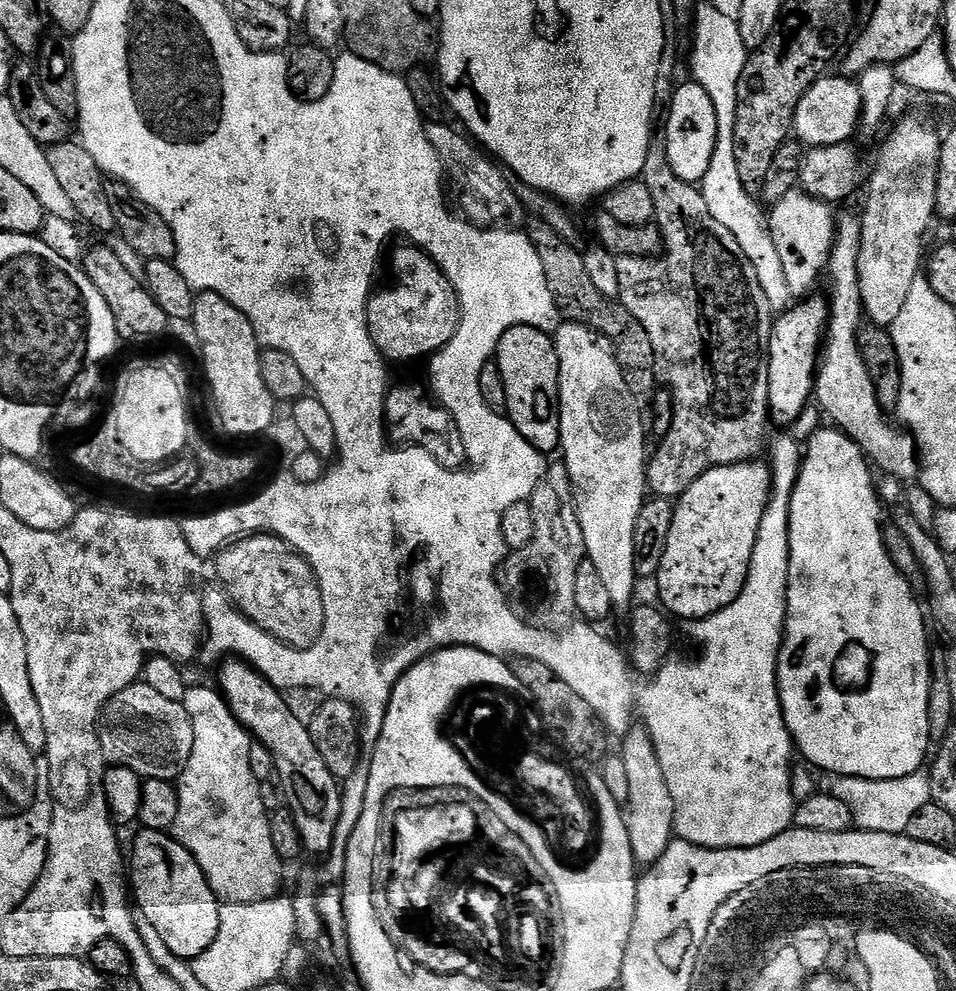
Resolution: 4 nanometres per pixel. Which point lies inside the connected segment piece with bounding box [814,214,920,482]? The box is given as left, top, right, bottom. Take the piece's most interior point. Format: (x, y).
(846, 393)

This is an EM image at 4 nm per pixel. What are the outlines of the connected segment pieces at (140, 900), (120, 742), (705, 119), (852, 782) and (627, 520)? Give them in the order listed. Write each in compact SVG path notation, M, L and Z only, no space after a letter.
M140 830L132 844L130 892L139 915L162 934L176 956L191 962L214 942L220 929L221 901L213 894L198 862L168 832Z
M143 682L131 684L110 698L98 721L105 761L118 768L134 770L134 774L144 780L175 781L184 771L190 750L194 750L194 742L191 738L172 740L176 732L172 716L184 716L183 703L162 698L158 690L150 690L150 686Z
M688 82L675 89L672 94L672 105L668 108L668 122L663 125L662 131L666 134L666 154L670 158L670 166L678 178L687 184L699 185L703 181L706 170L710 170L710 158L714 158L716 139L718 138L718 118L715 117L714 102L710 94L700 84Z
M924 770L915 776L889 780L863 780L857 776L839 776L830 772L819 777L818 788L823 795L838 798L838 802L846 802L846 806L850 806L853 825L862 832L907 833L914 814L918 814L922 806L933 803L932 778Z
M571 322L561 323L554 333L556 341L556 353L560 363L560 446L559 451L564 452L562 462L570 474L572 483L572 493L576 499L576 509L578 510L578 522L582 526L582 538L584 539L584 550L586 558L594 562L594 570L598 570L598 575L610 593L610 602L617 613L631 613L634 607L632 599L636 596L636 555L634 554L634 530L638 522L638 514L646 507L644 492L646 493L646 452L644 456L644 432L646 436L646 420L640 417L641 405L635 396L630 394L630 386L626 386L626 378L622 378L622 366L618 366L616 352L612 349L612 343L603 334L588 328L585 324L573 324Z

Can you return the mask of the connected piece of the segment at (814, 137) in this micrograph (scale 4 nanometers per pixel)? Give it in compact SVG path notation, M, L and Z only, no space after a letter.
M825 74L814 81L796 107L796 117L792 123L794 136L808 148L847 144L853 139L851 136L855 134L856 128L858 132L862 124L864 99L859 83L843 75L832 75Z

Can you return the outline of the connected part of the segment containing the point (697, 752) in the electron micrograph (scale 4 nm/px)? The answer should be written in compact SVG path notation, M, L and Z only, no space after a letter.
M776 436L773 440L771 437L770 452L771 448L772 496L762 514L762 526L758 526L758 538L742 594L721 612L687 625L689 634L704 647L697 660L669 659L654 678L649 679L652 680L649 684L639 684L632 680L633 673L625 653L621 649L619 652L602 633L592 632L593 625L588 622L576 622L563 629L568 640L559 634L553 638L552 648L560 648L560 656L544 656L544 664L550 666L552 673L566 682L574 694L586 698L609 733L624 734L633 727L632 711L636 704L644 711L666 786L670 786L670 798L674 798L675 835L699 848L758 846L793 827L796 818L798 802L790 790L794 745L780 709L776 663L784 644L784 619L788 613L790 498L798 482L802 444L792 436Z

